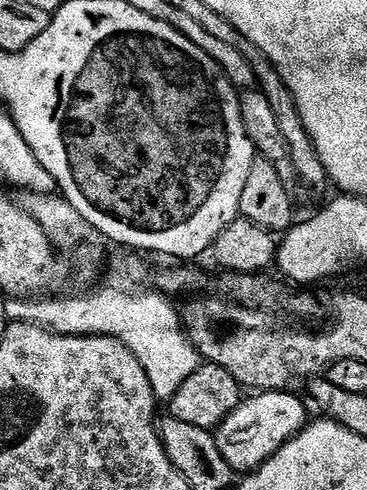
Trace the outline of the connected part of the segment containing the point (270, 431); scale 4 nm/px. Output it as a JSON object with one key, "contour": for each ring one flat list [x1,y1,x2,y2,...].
{"contour":[[264,392,261,396,241,399,240,405,218,428,220,452,233,469,255,470,286,442,293,440,310,423,308,408,292,392]]}

